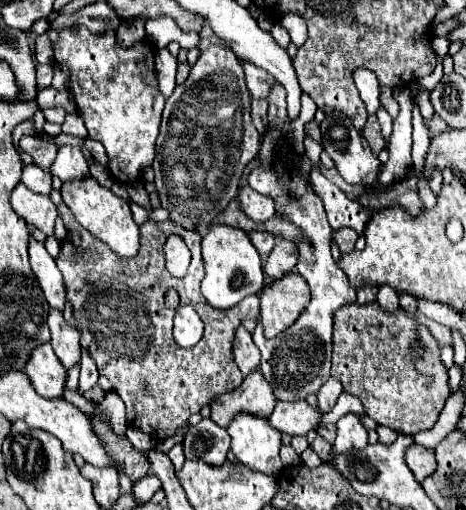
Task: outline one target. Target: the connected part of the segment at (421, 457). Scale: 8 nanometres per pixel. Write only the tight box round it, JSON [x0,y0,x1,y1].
[405,444,437,482]

